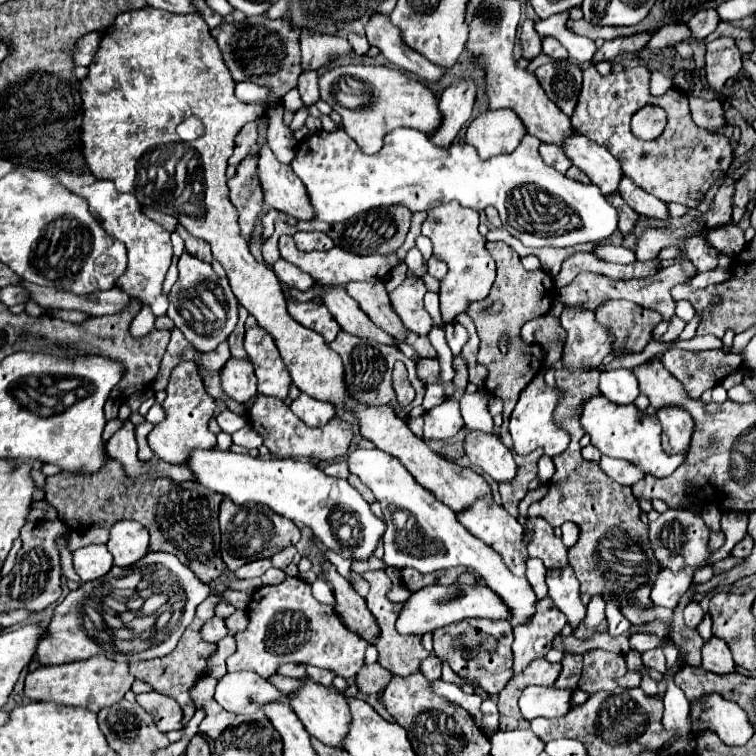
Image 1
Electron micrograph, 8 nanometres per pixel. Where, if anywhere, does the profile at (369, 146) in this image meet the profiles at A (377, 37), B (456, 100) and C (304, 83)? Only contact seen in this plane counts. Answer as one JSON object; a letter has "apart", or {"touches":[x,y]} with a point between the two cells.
{"A":{"touches":[412,76]},"B":{"touches":[439,114]},"C":{"touches":[318,84]}}

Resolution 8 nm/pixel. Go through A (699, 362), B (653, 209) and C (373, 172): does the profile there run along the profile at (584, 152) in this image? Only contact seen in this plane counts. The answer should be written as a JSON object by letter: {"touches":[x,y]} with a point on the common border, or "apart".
{"A":"apart","B":{"touches":[618,183]},"C":{"touches":[598,187]}}

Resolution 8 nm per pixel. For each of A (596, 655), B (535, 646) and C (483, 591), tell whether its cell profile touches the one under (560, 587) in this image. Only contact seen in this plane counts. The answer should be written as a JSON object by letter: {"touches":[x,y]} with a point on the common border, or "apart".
{"A":"apart","B":{"touches":[558,608]},"C":"apart"}

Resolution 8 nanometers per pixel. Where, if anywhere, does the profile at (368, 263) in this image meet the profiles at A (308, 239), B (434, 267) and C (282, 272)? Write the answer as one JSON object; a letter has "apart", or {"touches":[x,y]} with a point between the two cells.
{"A":{"touches":[309,251]},"B":"apart","C":{"touches":[299,268]}}

